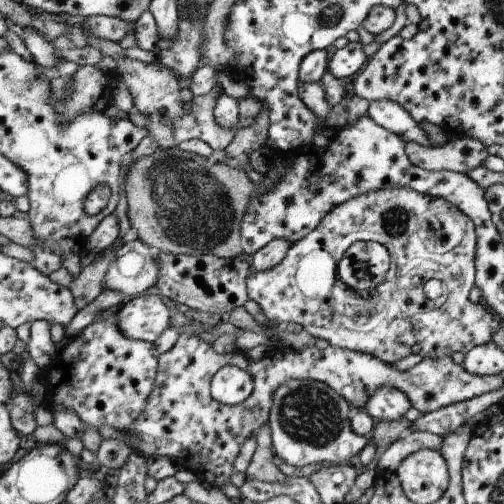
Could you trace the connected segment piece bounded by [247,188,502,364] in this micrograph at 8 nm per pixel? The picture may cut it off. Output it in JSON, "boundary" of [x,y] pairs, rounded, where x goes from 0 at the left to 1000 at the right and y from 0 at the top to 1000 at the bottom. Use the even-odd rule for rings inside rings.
{"boundary":[[[812,373],[720,381],[657,413],[613,466],[577,486],[558,524],[518,540],[498,532],[490,552],[492,587],[518,607],[540,651],[585,639],[597,643],[621,671],[641,671],[663,688],[728,700],[764,722],[788,718],[812,702],[847,710],[893,708],[899,698],[923,702],[935,690],[974,677],[978,659],[996,649],[962,607],[937,601],[929,589],[940,567],[942,478],[935,437],[887,397],[839,387]],[[704,478],[748,478],[772,500],[764,560],[744,575],[744,583],[752,583],[748,607],[740,603],[740,583],[732,583],[732,631],[720,627],[724,619],[712,611],[708,577],[685,569],[665,544],[669,520]],[[859,552],[875,560],[875,583],[855,595],[843,589],[839,563]]]}

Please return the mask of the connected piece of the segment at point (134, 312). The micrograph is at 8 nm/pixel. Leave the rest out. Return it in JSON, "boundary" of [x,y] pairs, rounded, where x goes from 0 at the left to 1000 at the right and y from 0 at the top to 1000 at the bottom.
{"boundary":[[[292,583],[276,587],[276,591],[268,591],[248,605],[240,605],[230,623],[238,639],[236,653],[260,675],[310,679],[323,665],[323,659],[343,649],[343,643],[339,643],[339,631],[343,631],[339,615],[327,603],[327,593],[321,587],[296,587]]]}

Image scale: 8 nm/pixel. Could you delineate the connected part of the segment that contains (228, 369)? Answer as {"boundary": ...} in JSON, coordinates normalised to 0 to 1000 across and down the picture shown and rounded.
{"boundary":[[[454,722],[423,746],[419,782],[425,794],[446,806],[470,806],[490,798],[506,774],[506,754],[490,734]]]}

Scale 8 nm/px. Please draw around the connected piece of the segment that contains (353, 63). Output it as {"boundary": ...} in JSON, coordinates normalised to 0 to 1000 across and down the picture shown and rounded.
{"boundary":[[[714,83],[685,87],[681,95],[665,99],[661,111],[647,125],[649,139],[665,155],[692,155],[716,139],[726,115],[720,107],[720,89]]]}

